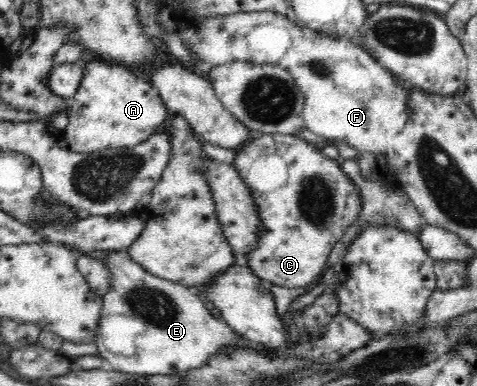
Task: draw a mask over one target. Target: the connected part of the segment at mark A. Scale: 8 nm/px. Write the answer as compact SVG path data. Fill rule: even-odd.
M104 60L87 62L83 65L83 77L74 97L74 102L68 110L68 124L64 137L70 150L74 152L94 152L102 149L133 147L144 142L154 134L158 126L164 124L168 116L167 107L161 99L159 90L148 81L140 80L136 74L116 62Z

